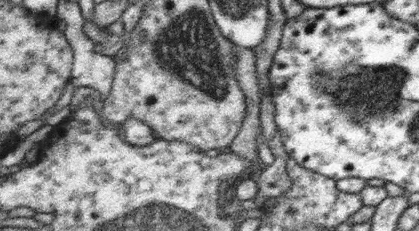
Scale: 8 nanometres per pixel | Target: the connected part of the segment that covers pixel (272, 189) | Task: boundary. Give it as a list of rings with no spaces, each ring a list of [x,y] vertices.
[[[275,130],[275,134],[272,135],[267,145],[274,157],[274,162],[264,168],[258,178],[254,180],[257,184],[257,193],[252,201],[259,208],[267,198],[280,196],[291,187],[291,180],[285,171],[285,162],[289,156],[284,152],[277,130]]]

